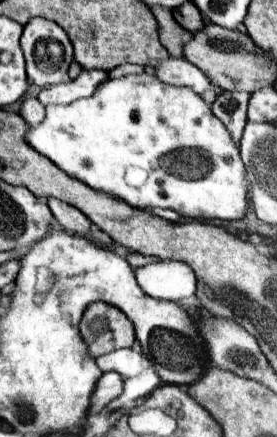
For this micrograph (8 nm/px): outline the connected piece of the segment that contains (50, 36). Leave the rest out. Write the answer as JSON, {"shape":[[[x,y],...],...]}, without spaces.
{"shape":[[[32,18],[22,32],[20,38],[20,48],[24,52],[24,60],[26,60],[26,72],[28,78],[44,88],[44,86],[52,86],[52,84],[60,84],[64,80],[68,80],[68,66],[74,60],[74,50],[72,44],[66,36],[66,32],[52,20],[46,18]]]}

